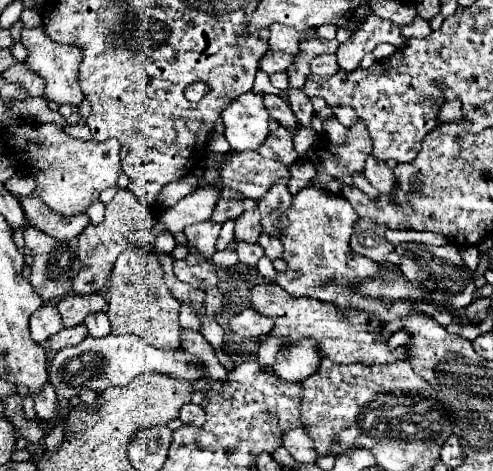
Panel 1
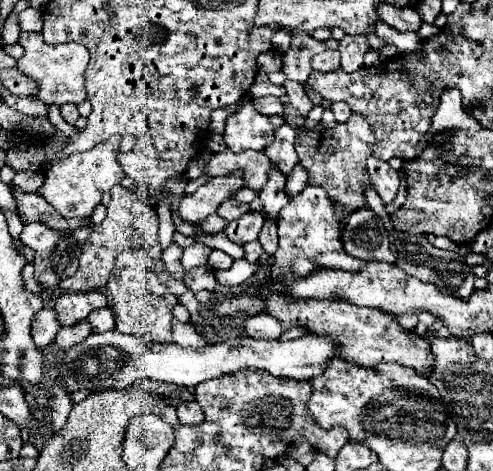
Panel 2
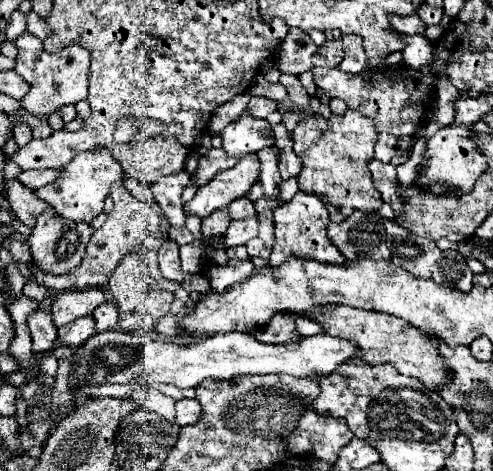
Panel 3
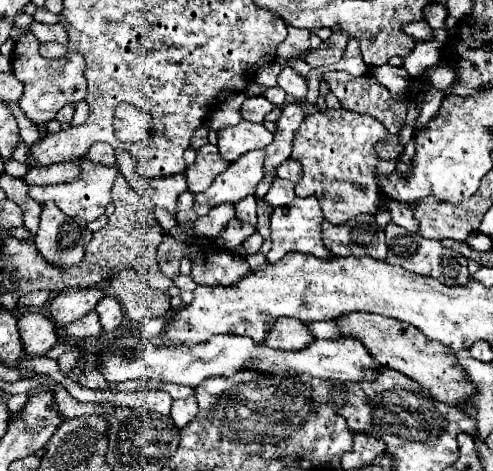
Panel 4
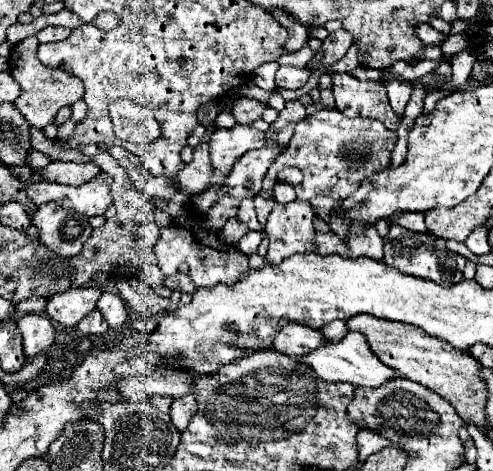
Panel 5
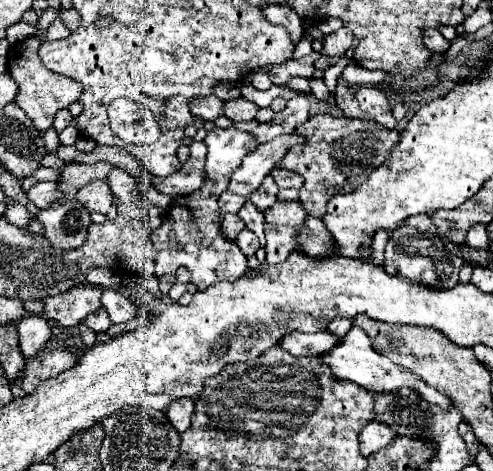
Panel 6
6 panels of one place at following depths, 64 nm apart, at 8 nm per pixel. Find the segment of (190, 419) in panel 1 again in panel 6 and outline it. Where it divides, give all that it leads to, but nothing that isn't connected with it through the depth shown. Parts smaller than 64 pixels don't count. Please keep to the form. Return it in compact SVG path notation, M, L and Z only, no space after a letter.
M180 398L180 400L174 400L170 404L170 410L168 410L168 420L172 422L172 426L182 434L188 426L190 426L190 418L194 414L194 400L188 400L188 398Z

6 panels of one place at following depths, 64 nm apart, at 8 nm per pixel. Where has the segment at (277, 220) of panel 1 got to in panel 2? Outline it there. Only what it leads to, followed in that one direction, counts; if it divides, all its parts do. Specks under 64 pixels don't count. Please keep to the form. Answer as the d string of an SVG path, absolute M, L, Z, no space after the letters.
M274 168L268 174L266 186L258 194L258 198L262 200L262 206L264 206L264 216L270 220L278 220L280 208L284 208L288 204L288 194L284 190L284 184L286 184L286 176L278 168Z

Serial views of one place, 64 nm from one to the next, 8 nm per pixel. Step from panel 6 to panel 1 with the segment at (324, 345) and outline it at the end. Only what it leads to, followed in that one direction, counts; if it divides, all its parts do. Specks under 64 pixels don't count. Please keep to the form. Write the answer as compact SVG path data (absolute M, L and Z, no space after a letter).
M244 308L230 318L230 330L242 338L254 338L268 334L274 322L266 316L258 316L252 308Z

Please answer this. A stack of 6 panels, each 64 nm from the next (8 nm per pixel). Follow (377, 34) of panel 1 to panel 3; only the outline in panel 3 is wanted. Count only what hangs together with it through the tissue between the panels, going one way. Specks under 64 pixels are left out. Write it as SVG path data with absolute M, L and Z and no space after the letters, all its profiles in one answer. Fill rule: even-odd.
M342 36L342 42L344 42L344 60L340 62L338 68L350 74L360 74L368 70L364 42L360 40L360 36ZM400 36L400 40L404 40L402 56L406 66L420 68L432 62L432 42L426 36Z

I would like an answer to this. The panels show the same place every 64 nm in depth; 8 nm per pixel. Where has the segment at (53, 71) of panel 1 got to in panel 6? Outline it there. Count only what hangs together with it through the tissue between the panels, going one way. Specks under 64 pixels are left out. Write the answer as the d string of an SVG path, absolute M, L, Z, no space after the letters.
M38 36L26 38L18 46L12 46L8 52L8 74L18 84L16 104L26 112L26 116L32 120L36 130L44 132L54 124L54 116L58 110L68 108L72 102L76 102L80 98L82 88L80 88L78 80L54 74L52 70L44 68L44 64L38 58L38 46L40 46Z

